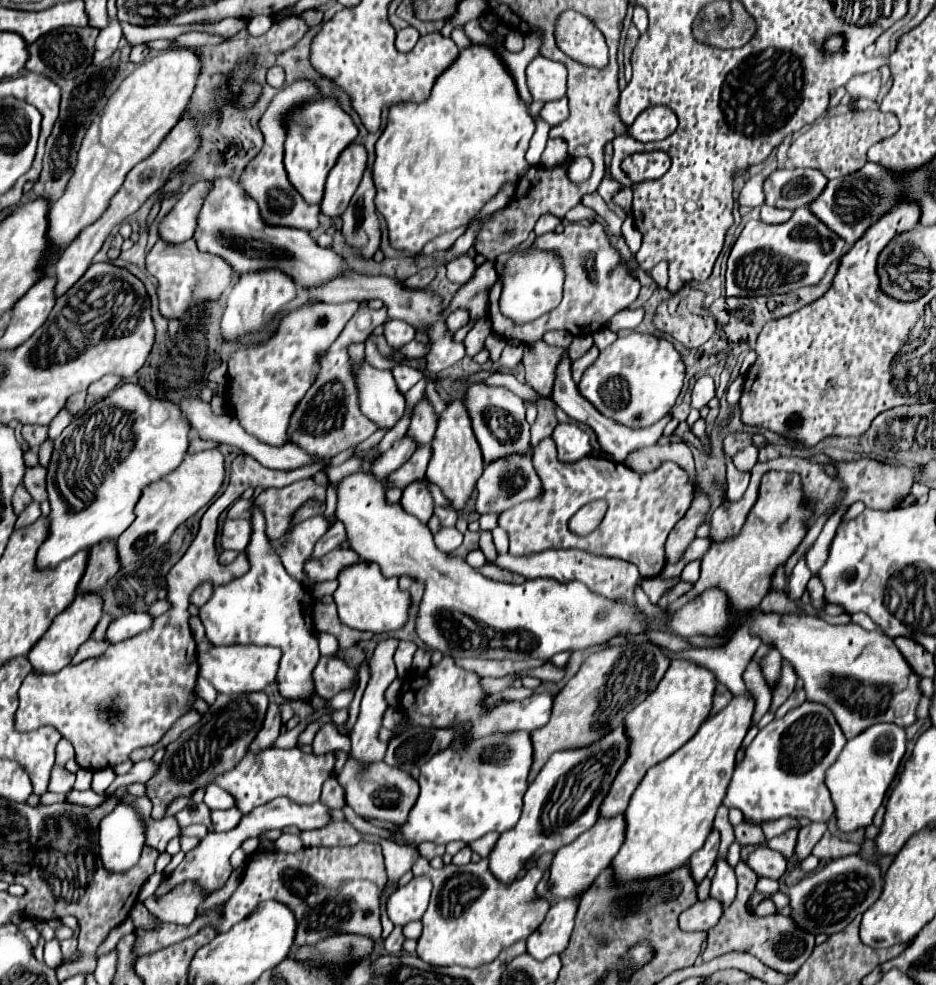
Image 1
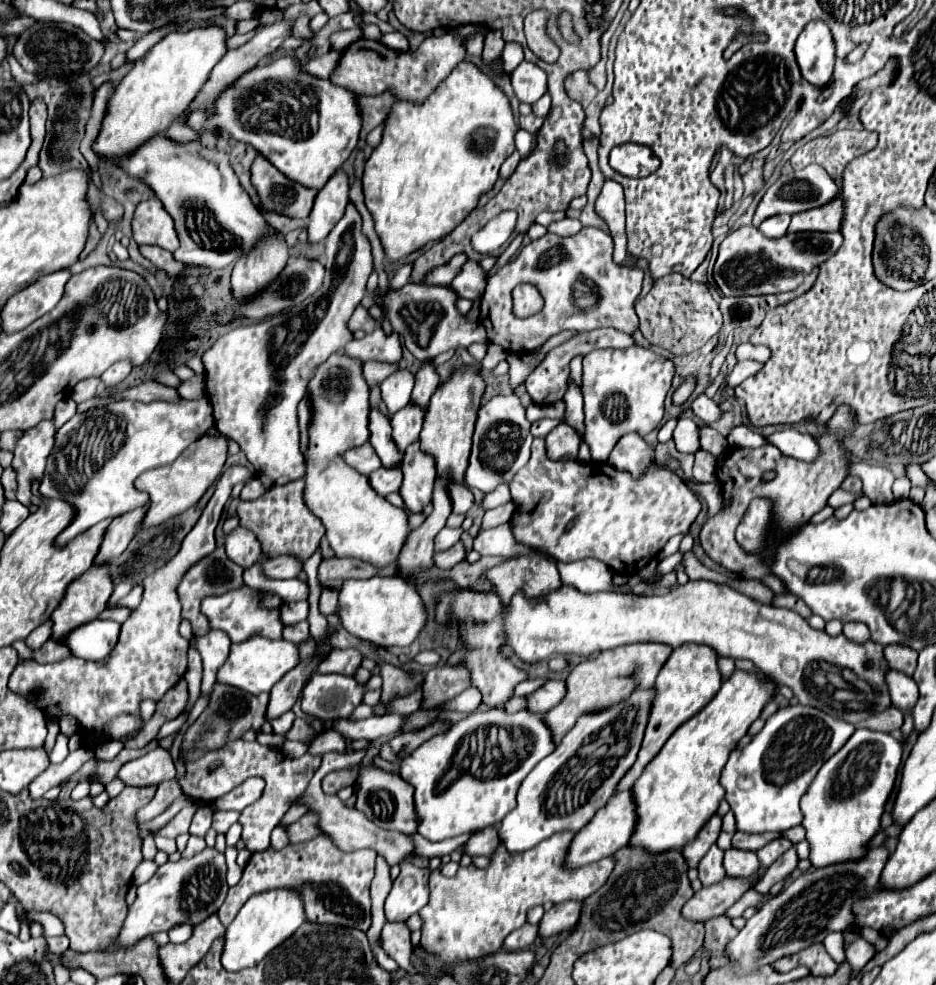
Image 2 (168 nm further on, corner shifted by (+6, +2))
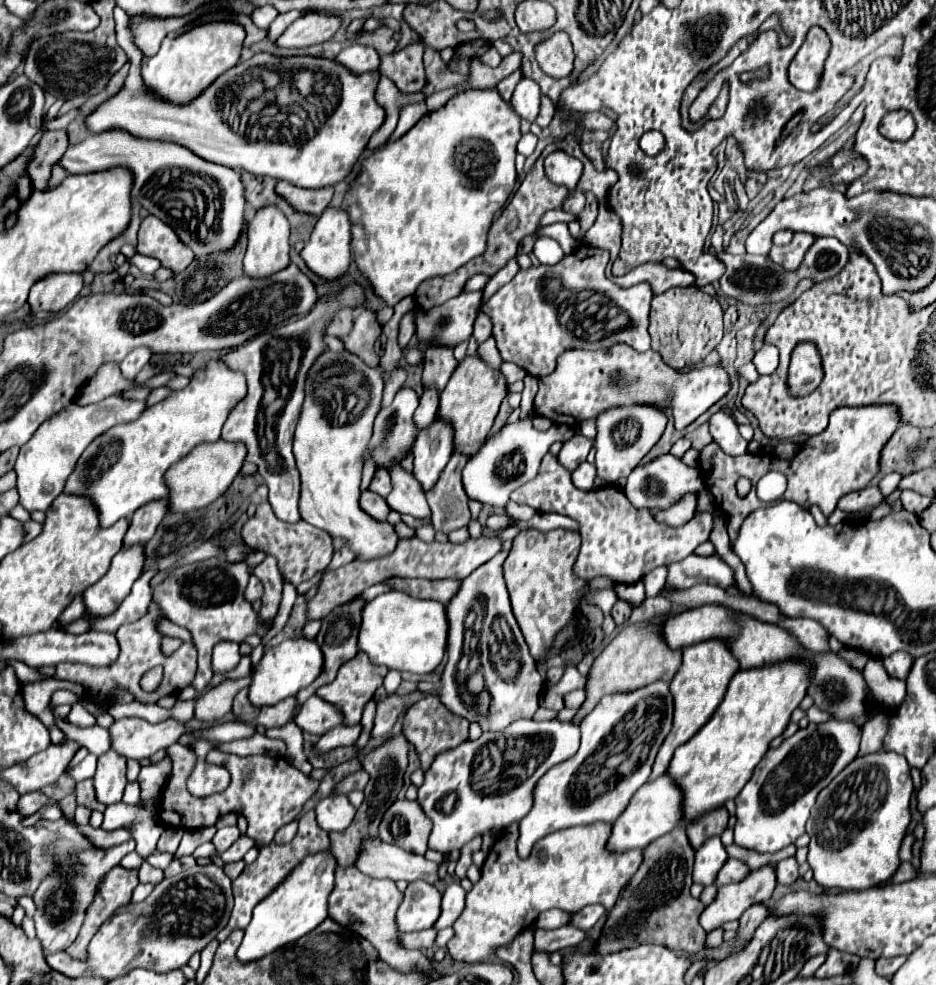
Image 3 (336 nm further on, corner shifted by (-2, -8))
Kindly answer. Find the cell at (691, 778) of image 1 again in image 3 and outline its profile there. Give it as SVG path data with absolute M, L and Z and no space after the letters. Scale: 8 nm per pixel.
M777 663L777 665L767 665L759 669L747 669L747 671L737 671L735 677L731 679L725 699L709 719L709 723L695 733L687 743L679 745L675 749L675 757L669 763L667 777L673 779L673 783L681 789L683 793L683 821L693 823L697 817L711 813L719 807L723 807L729 799L735 799L743 785L749 781L753 767L761 761L765 751L769 749L769 743L783 733L783 729L789 723L789 717L793 709L801 703L805 697L807 685L811 681L811 667L807 663Z

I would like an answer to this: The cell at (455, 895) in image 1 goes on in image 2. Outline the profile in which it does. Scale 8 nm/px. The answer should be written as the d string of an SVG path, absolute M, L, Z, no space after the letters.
M555 833L523 853L509 853L501 843L489 857L489 867L461 867L451 879L433 871L429 877L431 899L421 909L421 917L425 919L421 945L429 953L439 955L443 963L461 963L493 955L501 951L505 937L525 923L525 913L531 907L547 901L563 903L569 899L587 899L607 881L615 859L605 857L591 865L567 869L565 857L573 837L575 833Z

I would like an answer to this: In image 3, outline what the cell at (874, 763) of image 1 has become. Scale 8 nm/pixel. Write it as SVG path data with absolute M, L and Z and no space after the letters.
M877 751L857 757L817 795L817 803L807 821L807 835L811 837L807 861L819 885L863 891L887 881L895 873L901 863L899 845L911 821L909 801L913 795L913 781L909 769L911 767L903 755L895 755L893 751Z

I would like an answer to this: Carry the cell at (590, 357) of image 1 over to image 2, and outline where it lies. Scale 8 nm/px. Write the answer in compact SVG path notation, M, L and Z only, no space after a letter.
M571 381L567 393L565 393L565 423L571 425L579 437L583 437L585 433L585 425L583 425L583 397L581 397L581 391L579 387Z

